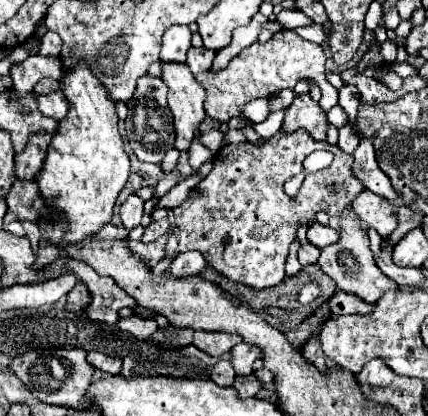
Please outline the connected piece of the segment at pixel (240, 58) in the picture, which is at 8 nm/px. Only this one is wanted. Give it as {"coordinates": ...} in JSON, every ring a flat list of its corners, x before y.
{"coordinates":[[279,31,273,35,267,43,253,43,251,47,243,49,231,63,219,71,219,73,199,73,195,79,205,87,207,101,205,111,211,119,217,123,229,121,233,117,239,117,241,107,257,97,269,97,273,93,279,93,281,89,293,89,299,79,315,79,315,83,321,89,319,104,327,112,337,103,337,89,327,83,325,79,325,53,321,45,301,39,295,31]]}

